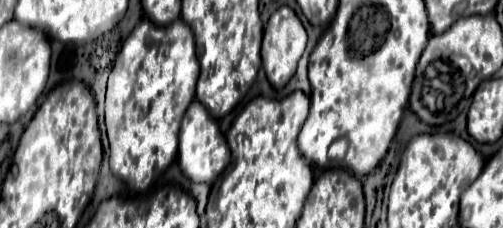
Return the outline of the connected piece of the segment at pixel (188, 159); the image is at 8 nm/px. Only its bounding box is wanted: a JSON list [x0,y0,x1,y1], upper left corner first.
[179,99,229,183]

